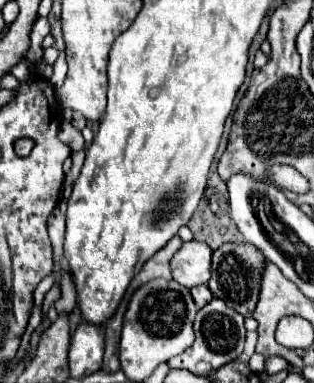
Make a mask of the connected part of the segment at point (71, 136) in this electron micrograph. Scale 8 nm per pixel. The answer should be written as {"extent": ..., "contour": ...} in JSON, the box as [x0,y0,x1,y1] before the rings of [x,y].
{"extent":[58,123,84,153],"contour":[[[62,123],[60,125],[60,131],[58,131],[58,139],[66,145],[70,145],[72,153],[76,151],[84,151],[84,139],[82,139],[82,133],[78,129],[74,129],[70,123]]]}

